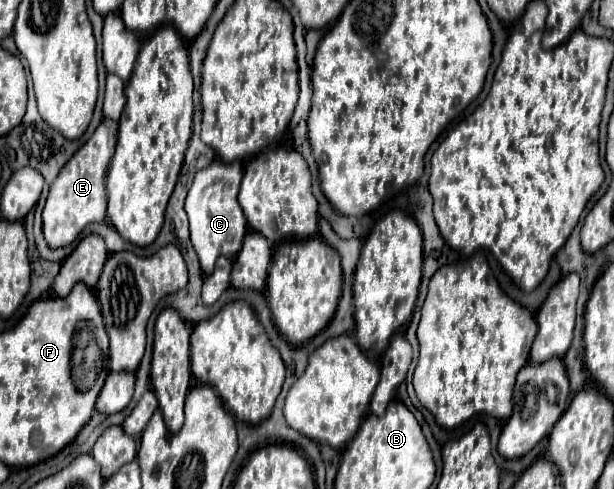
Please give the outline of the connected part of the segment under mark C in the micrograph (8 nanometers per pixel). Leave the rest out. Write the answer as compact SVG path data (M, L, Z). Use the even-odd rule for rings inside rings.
M220 159L212 161L208 167L194 175L192 187L186 197L186 213L190 219L190 241L200 259L200 267L206 275L214 271L214 263L220 255L236 257L242 247L242 237L246 233L246 217L238 205L238 185L242 181L242 163L224 163Z

